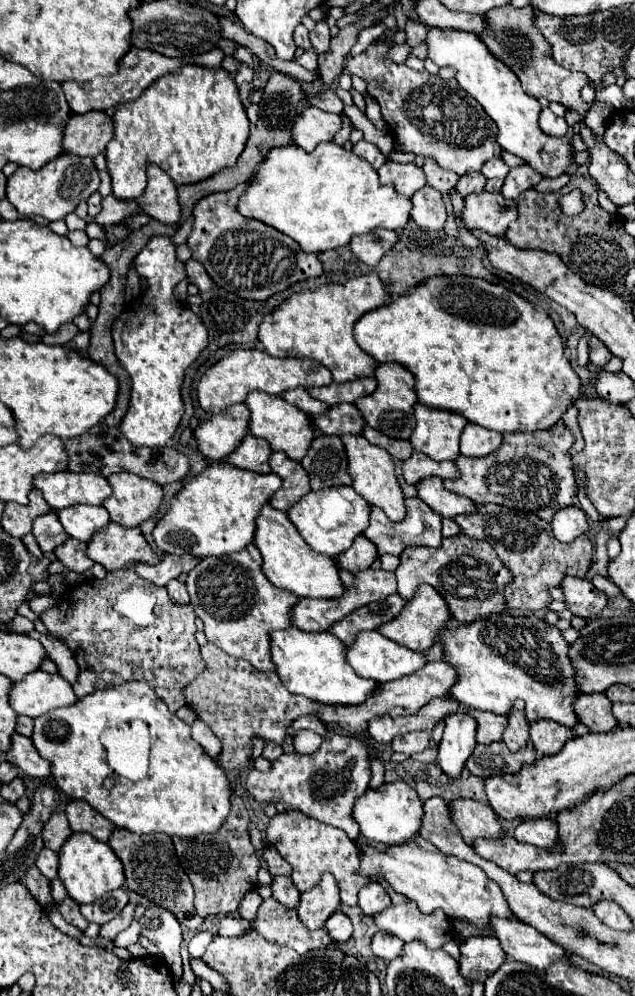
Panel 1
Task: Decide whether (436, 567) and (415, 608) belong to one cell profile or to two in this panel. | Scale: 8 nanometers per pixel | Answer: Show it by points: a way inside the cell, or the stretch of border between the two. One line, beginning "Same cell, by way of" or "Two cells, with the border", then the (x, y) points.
Two cells, with the border (407, 600), (414, 596), (416, 589), (421, 584), (431, 585), (442, 596), (442, 599), (446, 601), (452, 616), (452, 623)

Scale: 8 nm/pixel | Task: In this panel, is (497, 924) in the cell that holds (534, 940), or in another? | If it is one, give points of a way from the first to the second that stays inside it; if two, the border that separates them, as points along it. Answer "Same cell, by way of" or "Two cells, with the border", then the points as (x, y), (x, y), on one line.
Same cell, by way of (516, 936)

